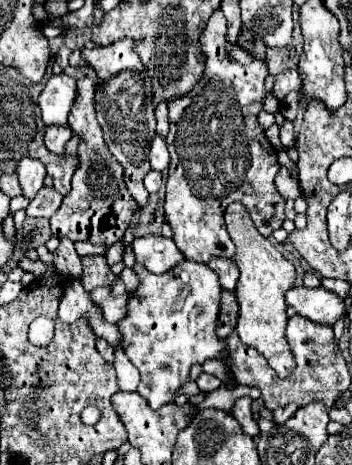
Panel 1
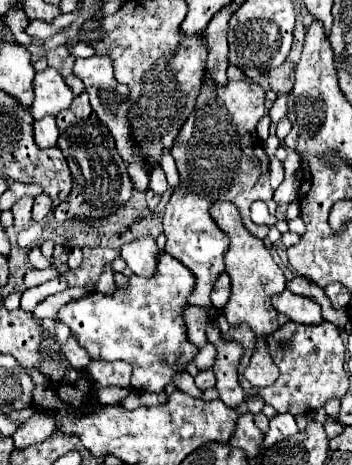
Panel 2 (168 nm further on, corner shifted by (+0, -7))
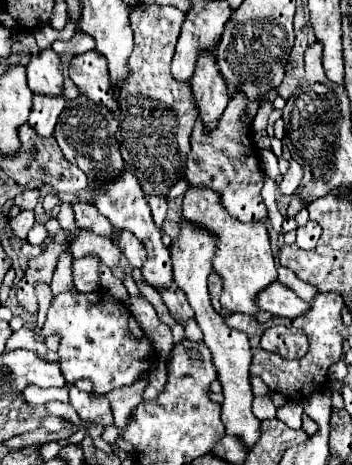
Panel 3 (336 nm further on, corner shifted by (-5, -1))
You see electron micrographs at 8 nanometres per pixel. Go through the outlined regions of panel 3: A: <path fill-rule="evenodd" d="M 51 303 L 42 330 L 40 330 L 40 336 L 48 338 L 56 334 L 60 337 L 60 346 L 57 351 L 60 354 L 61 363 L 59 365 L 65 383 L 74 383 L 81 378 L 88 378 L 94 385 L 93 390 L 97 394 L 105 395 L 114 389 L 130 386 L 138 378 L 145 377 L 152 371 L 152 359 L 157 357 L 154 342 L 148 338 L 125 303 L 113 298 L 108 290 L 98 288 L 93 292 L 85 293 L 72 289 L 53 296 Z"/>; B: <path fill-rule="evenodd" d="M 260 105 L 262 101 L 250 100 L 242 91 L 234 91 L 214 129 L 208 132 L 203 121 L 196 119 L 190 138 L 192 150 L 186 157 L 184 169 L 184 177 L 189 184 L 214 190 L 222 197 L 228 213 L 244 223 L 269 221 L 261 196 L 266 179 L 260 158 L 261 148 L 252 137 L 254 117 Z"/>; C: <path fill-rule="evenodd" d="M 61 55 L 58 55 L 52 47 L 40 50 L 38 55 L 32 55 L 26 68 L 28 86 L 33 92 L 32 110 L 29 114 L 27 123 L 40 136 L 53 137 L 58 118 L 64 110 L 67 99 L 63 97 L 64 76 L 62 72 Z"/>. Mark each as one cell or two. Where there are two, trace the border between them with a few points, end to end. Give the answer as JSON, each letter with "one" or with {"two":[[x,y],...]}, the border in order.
{"A":"one","B":"one","C":{"two":[[33,95],[37,93],[62,97]]}}

